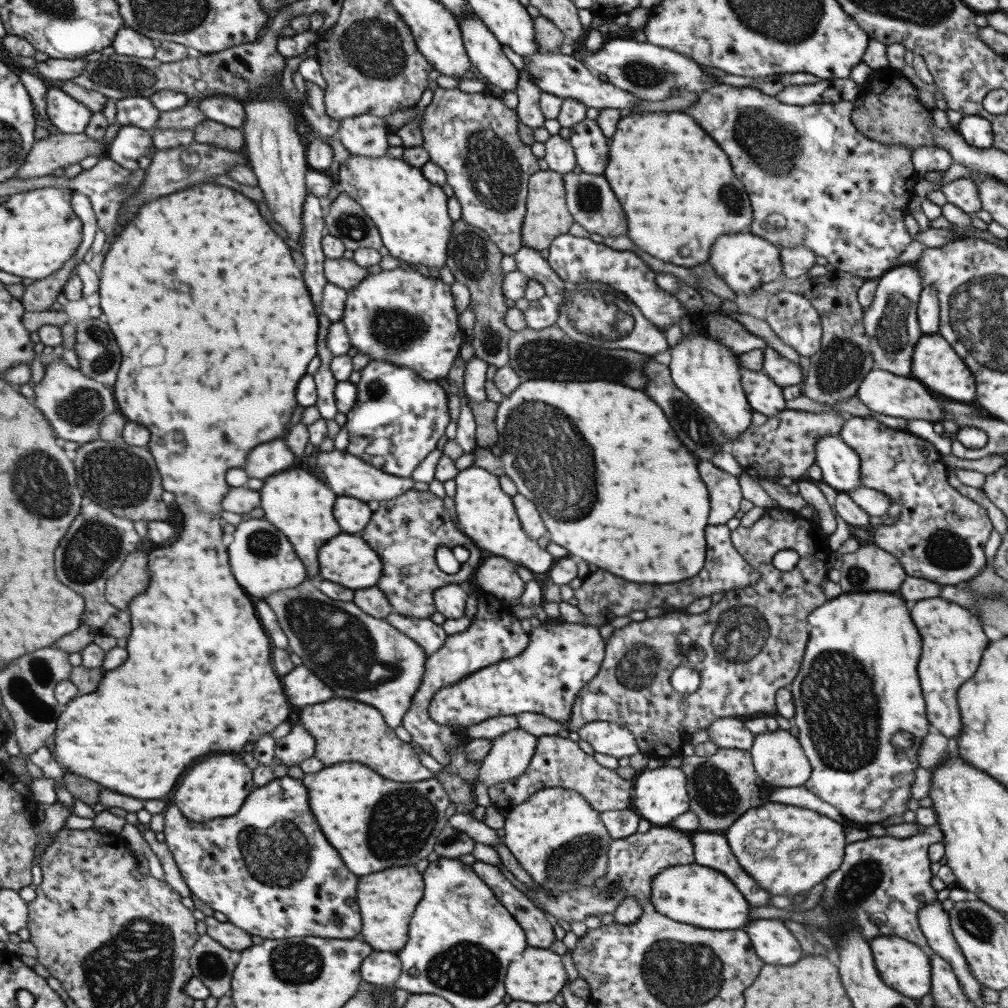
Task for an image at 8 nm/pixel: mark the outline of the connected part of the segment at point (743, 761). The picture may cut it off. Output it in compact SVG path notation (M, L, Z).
M719 748L714 755L707 757L696 754L685 756L680 753L679 755L682 758L682 772L687 778L689 810L692 810L700 819L700 831L724 830L734 820L738 820L748 808L756 808L768 802L766 798L772 792L772 787L757 775L751 751Z

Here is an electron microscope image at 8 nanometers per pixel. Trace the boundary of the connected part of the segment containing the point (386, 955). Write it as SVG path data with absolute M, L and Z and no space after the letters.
M372 951L361 964L361 977L367 983L394 986L402 974L401 960L395 952Z

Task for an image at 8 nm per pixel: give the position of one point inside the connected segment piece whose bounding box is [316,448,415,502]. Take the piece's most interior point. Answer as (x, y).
(342, 471)

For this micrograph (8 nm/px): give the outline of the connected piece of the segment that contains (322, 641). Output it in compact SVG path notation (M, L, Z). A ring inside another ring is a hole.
M310 580L298 588L268 595L264 601L274 610L294 654L300 656L302 664L314 670L336 696L372 704L382 712L390 728L402 724L424 676L428 656L420 645L388 622L364 614L352 602L332 598L326 602L326 596L314 588Z

